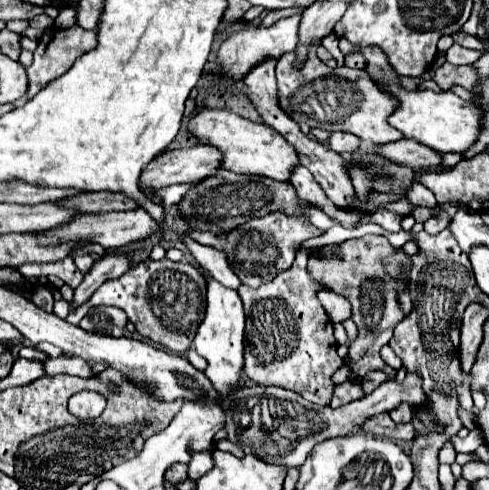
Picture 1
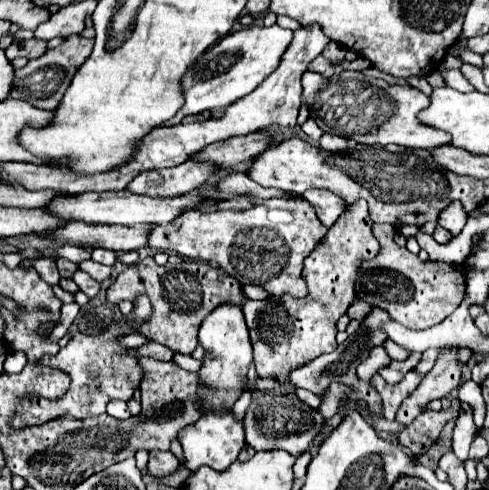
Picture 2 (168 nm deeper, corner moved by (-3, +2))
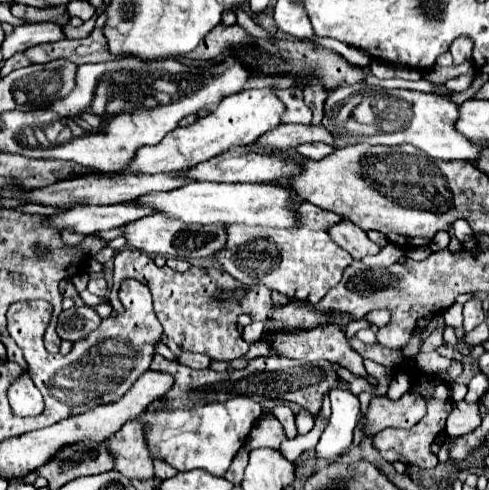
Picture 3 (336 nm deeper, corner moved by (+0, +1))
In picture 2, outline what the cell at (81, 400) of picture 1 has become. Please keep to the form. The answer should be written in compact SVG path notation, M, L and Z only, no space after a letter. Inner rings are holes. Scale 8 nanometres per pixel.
M139 297L137 303L135 303L135 309L127 317L123 317L121 325L117 323L117 325L105 329L101 335L95 335L95 337L79 333L79 335L71 337L71 341L65 347L61 347L61 351L55 357L47 357L47 355L41 357L39 363L69 373L71 389L65 393L63 399L57 399L57 401L45 401L45 399L39 399L39 397L23 401L17 407L17 415L13 419L13 427L39 425L39 423L55 419L59 415L71 415L71 417L77 417L77 419L85 419L85 417L93 417L93 415L105 413L105 405L111 399L123 399L123 401L131 399L135 387L139 385L139 381L143 377L143 371L137 365L137 359L127 357L123 353L125 349L121 345L117 345L115 341L123 333L133 331L133 323L135 321L145 321L149 315L151 315L151 305L149 305L147 297Z

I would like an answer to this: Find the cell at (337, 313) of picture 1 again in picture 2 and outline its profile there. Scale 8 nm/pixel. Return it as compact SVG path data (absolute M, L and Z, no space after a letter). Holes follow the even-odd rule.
M355 299L355 301L351 303L351 307L347 309L347 317L349 317L349 319L357 319L357 321L361 321L369 311L371 311L371 305L367 305L367 303Z

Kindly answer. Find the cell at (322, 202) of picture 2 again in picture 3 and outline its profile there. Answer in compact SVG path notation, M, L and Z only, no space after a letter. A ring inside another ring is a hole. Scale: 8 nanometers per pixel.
M344 220L344 222L340 222L340 224L334 224L330 230L328 230L328 234L332 236L332 240L340 246L340 248L344 248L354 260L360 260L360 258L364 258L364 256L368 256L368 254L378 254L380 252L380 248L374 244L374 242L370 242L370 238L366 236L366 232L364 230L360 230L356 224L352 224L350 220Z

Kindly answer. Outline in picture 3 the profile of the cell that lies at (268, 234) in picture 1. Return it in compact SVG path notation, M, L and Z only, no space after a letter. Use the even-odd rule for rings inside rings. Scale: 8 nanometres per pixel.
M310 202L300 204L300 226L298 228L260 228L232 224L228 226L228 244L224 250L216 252L216 260L226 268L226 272L242 284L256 286L264 284L270 290L278 290L288 298L318 302L324 294L334 288L344 270L352 264L352 256L340 250L332 238L328 238L328 226L342 222L344 216L320 210Z

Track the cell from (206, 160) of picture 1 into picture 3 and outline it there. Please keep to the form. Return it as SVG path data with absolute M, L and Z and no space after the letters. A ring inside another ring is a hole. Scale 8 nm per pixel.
M280 124L276 130L264 134L258 144L270 148L296 148L304 142L322 142L332 148L338 148L334 136L324 126L314 124Z

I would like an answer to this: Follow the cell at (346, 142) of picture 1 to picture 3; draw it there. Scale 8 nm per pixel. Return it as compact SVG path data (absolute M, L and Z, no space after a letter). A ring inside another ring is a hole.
M302 144L302 146L298 146L298 148L296 148L296 152L298 152L300 156L304 156L304 158L320 160L320 158L324 158L324 156L332 154L334 150L332 150L330 146L326 146L326 144Z

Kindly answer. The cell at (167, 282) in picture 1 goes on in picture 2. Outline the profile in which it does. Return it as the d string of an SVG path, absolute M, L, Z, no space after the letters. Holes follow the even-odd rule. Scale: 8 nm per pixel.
M147 255L145 261L141 261L139 265L131 265L123 273L119 273L119 277L109 285L105 297L109 303L119 305L121 301L135 303L135 297L139 297L139 293L147 293L153 313L149 321L139 325L137 333L149 337L151 341L167 345L171 351L177 353L191 353L197 347L199 325L217 305L229 301L235 305L243 305L245 301L239 281L211 263L183 261L175 269L171 265L157 265L151 255Z

